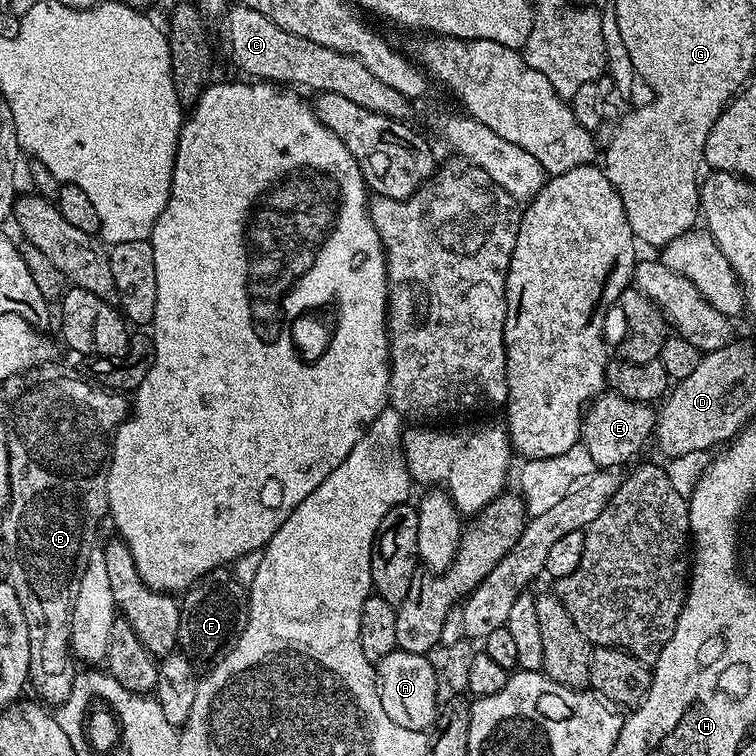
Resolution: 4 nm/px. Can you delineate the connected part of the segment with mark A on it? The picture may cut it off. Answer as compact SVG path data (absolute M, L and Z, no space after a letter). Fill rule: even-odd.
M394 651L386 654L376 665L376 689L382 698L382 710L390 722L406 726L406 730L424 732L431 729L438 719L438 700L436 688L438 677L435 663L427 655Z

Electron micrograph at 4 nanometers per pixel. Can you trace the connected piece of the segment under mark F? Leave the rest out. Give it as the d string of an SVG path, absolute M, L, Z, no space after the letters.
M216 573L207 582L193 584L183 593L179 606L178 648L193 662L215 661L239 640L248 621L248 608L240 588L224 578L223 573Z

